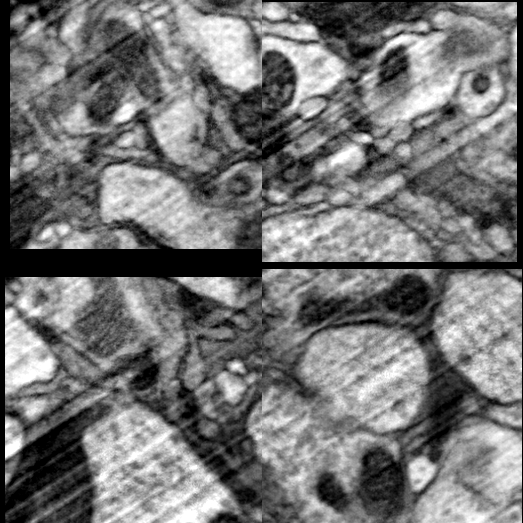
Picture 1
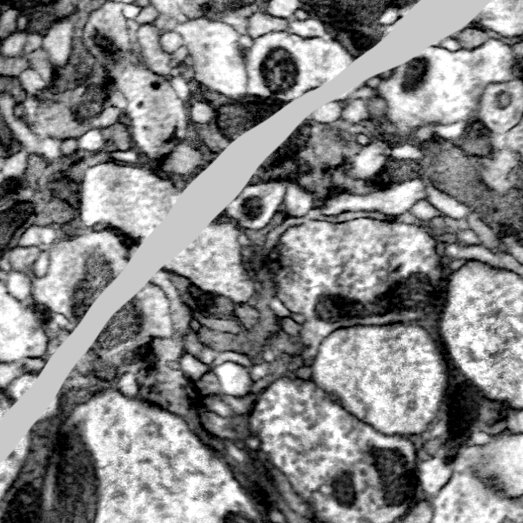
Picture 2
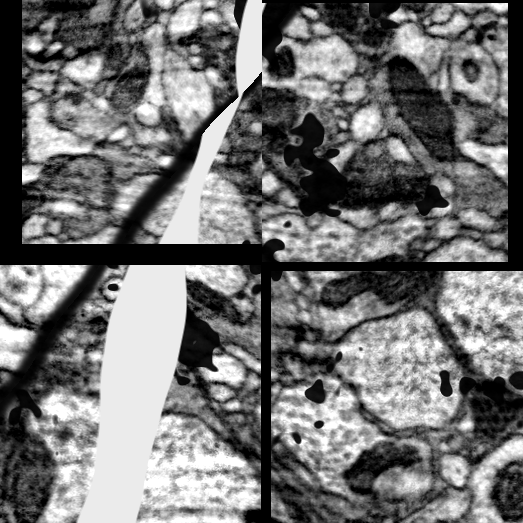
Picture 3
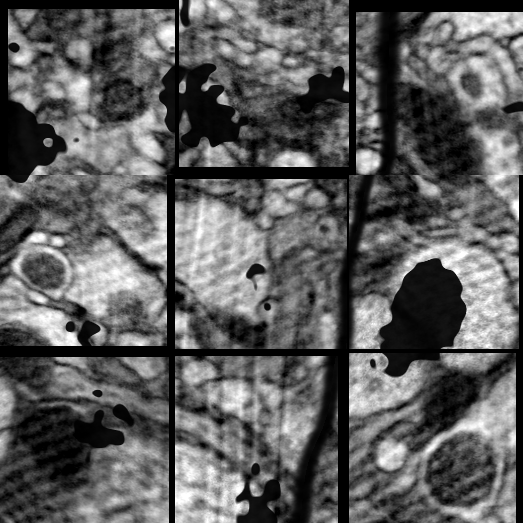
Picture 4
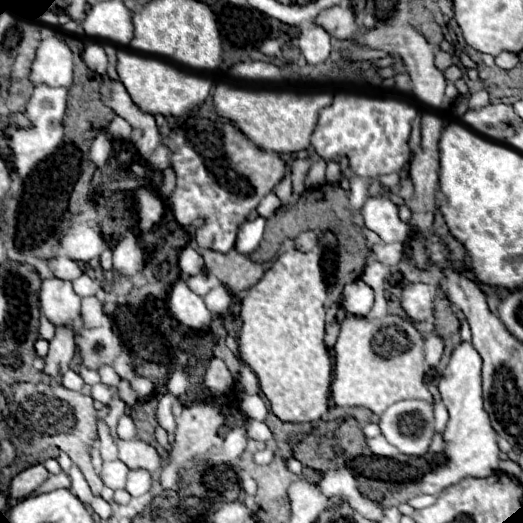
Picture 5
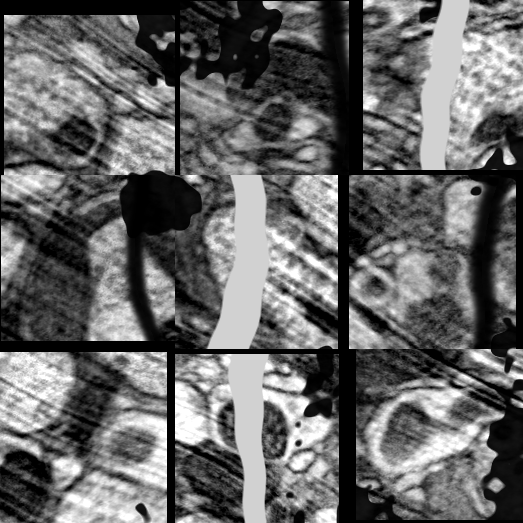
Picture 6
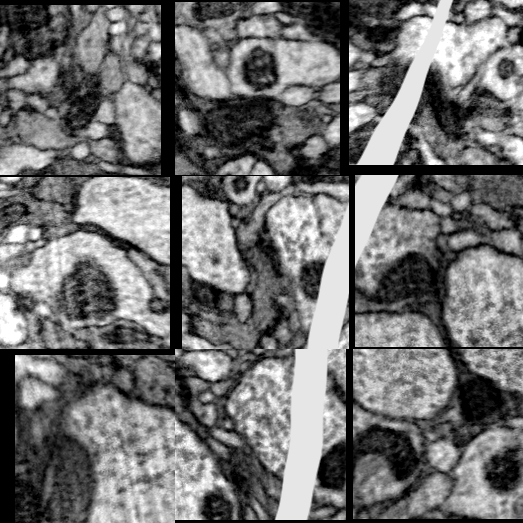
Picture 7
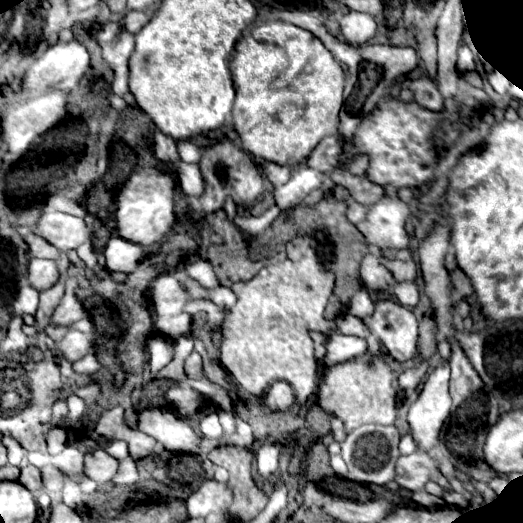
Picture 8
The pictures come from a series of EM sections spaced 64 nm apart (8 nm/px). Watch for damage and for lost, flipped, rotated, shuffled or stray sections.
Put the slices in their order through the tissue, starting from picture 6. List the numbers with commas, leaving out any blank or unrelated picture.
6, 1, 2, 7, 3, 5, 4, 8

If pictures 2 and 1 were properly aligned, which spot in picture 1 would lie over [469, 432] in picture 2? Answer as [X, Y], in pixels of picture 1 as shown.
[457, 427]

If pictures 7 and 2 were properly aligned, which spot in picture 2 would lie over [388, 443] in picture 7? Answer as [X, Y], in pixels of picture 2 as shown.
[385, 458]

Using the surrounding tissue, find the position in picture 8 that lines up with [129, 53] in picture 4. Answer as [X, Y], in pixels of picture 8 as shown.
[141, 487]

